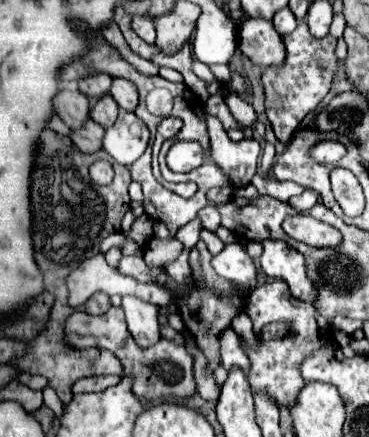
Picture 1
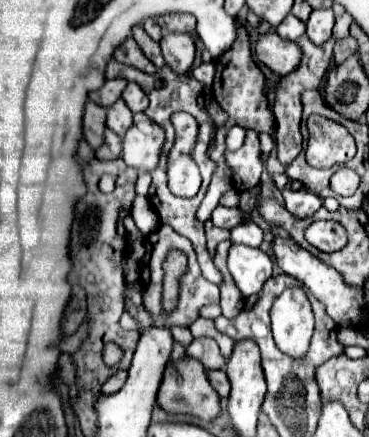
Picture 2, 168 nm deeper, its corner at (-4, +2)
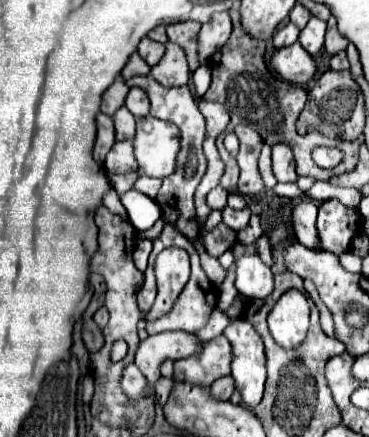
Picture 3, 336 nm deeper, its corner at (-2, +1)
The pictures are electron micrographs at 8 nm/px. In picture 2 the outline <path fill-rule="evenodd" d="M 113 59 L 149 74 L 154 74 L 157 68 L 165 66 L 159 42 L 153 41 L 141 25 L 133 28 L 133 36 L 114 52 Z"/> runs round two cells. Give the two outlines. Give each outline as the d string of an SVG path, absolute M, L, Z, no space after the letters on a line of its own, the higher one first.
M141 25L133 28L133 38L142 50L142 53L144 53L144 56L146 56L156 68L165 66L159 42L153 41Z
M130 36L130 38L121 45L121 48L114 52L113 59L119 61L120 64L135 67L135 69L149 74L154 74L154 72L157 71L156 66L144 56L144 53L142 53L142 50L138 47L133 36Z

